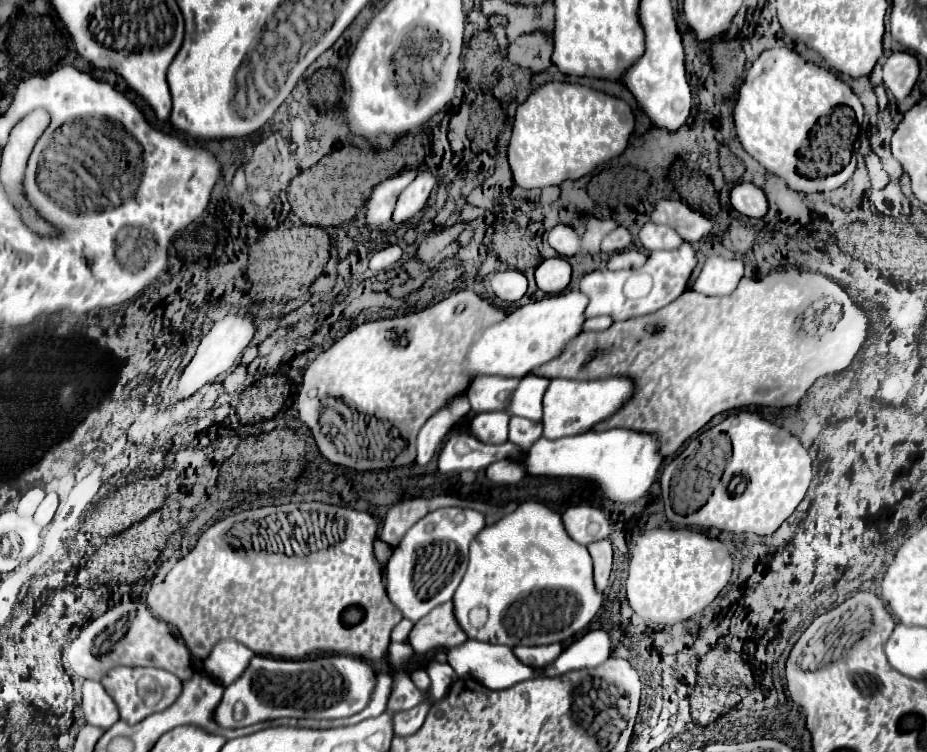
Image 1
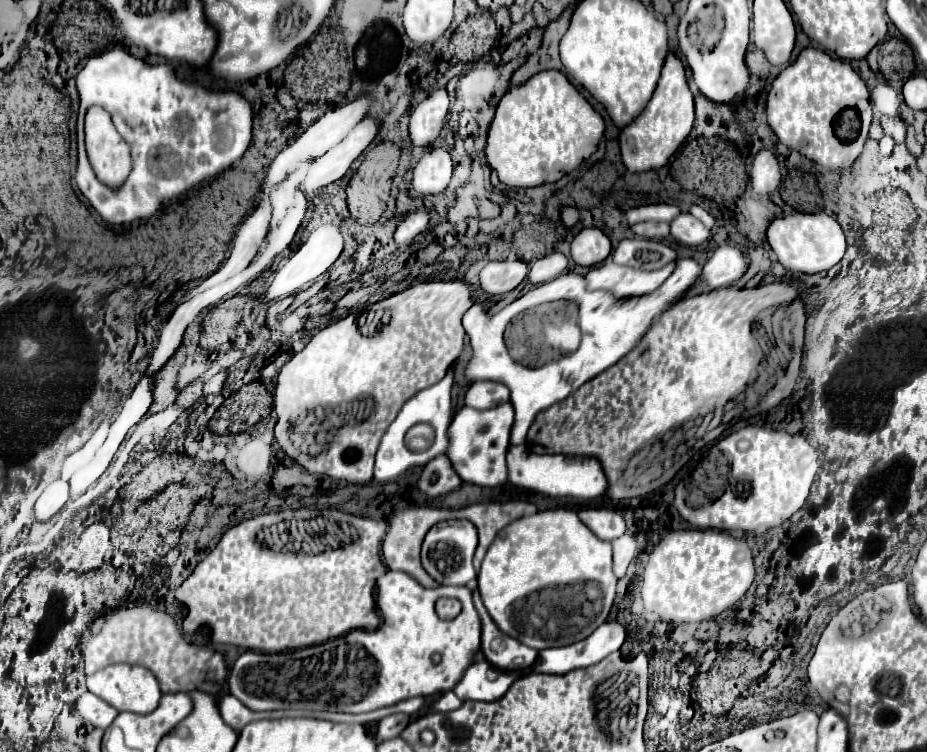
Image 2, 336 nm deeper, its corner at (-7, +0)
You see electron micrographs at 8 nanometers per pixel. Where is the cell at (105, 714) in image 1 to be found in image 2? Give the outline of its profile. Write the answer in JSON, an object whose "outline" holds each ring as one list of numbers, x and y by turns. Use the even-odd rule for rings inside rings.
{"outline":[[86,692,84,696,80,696,80,700,76,702,76,710,82,714,82,718,86,722,90,722,94,728,108,728,112,724,112,720,118,716,118,712,102,702,98,696]]}

